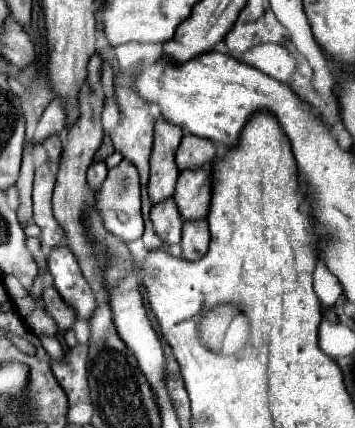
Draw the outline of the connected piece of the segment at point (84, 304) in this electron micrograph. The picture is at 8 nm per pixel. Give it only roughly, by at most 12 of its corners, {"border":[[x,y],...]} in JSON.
{"border":[[53,248],[47,264],[53,286],[91,318],[97,300],[83,278],[73,252]]}

